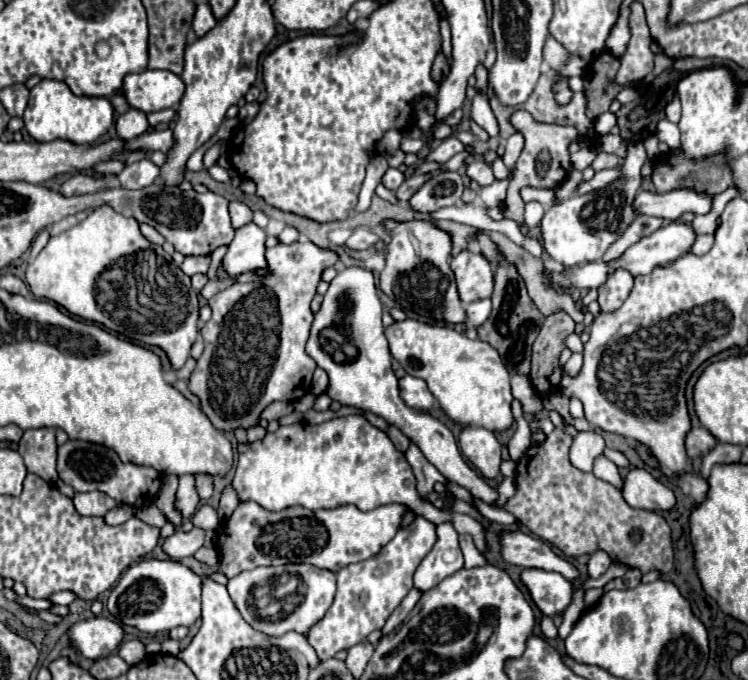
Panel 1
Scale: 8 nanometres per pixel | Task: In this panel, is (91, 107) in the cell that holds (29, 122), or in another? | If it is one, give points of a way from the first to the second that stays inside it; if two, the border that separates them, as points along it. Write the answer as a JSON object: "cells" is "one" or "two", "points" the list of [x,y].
{"cells":"one","points":[[34,129],[76,108]]}

